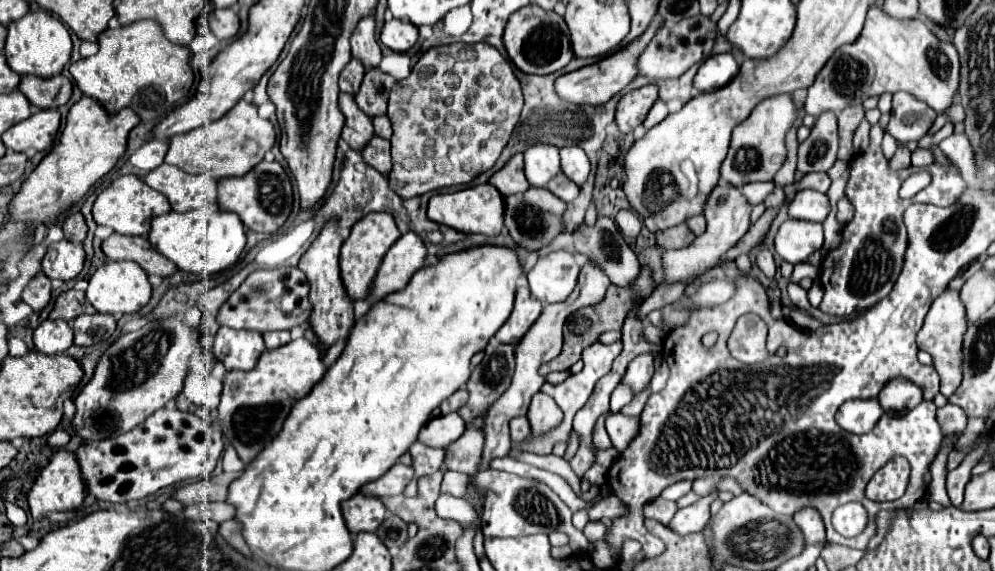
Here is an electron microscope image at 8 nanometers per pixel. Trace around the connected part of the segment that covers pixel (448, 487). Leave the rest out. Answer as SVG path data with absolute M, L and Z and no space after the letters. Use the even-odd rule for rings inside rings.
M445 472L443 482L441 482L441 494L451 494L451 496L463 496L465 486L467 486L469 476L461 472Z

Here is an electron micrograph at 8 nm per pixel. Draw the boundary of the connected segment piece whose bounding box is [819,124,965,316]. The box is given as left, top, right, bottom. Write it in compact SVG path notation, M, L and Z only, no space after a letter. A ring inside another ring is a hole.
M875 124L871 127L871 144L867 152L853 158L851 162L851 178L847 182L845 194L851 200L855 208L853 220L843 228L843 242L837 250L831 250L827 258L821 264L819 280L825 290L823 302L819 304L821 312L835 314L835 316L847 316L859 310L865 310L873 304L877 304L881 298L885 298L903 266L903 254L907 246L907 230L903 224L903 212L913 202L925 202L925 204L937 204L937 206L949 206L953 204L961 192L965 190L965 182L957 172L941 170L941 166L927 166L927 172L931 174L931 184L921 190L911 200L899 198L899 188L903 180L907 180L915 168L893 172L887 166L887 158L883 156L881 141L885 130Z

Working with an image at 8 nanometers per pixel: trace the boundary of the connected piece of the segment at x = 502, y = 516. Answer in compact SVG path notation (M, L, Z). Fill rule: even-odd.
M485 470L485 474L477 474L477 486L485 490L485 506L483 506L483 534L485 538L517 538L517 536L531 536L531 534L549 534L553 530L567 532L571 538L573 552L577 548L589 546L585 544L583 532L573 528L571 524L571 510L561 502L561 498L543 482L521 478L509 472L499 470Z

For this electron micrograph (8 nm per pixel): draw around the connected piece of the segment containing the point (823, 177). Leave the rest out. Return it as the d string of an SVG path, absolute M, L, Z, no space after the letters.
M813 172L805 174L799 182L791 184L785 188L787 197L793 196L798 191L804 189L818 190L819 192L827 193L831 185L831 178L825 172Z

